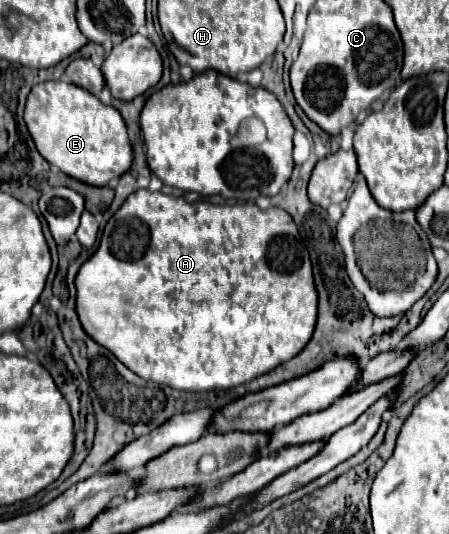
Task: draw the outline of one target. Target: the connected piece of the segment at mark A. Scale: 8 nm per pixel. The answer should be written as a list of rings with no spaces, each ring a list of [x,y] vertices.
[[[150,190],[130,194],[110,218],[98,250],[76,276],[76,290],[76,312],[88,336],[110,346],[138,376],[188,392],[236,388],[274,370],[302,352],[318,318],[310,254],[286,210],[188,202]]]

